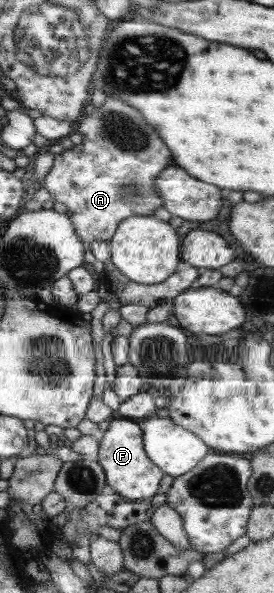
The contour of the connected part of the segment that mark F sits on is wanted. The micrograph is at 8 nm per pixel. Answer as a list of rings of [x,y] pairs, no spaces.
[[[123,417],[111,418],[108,428],[102,432],[98,441],[98,450],[95,460],[104,471],[106,484],[129,501],[149,499],[155,495],[160,487],[159,479],[164,477],[163,472],[150,460],[144,451],[143,431],[138,421]]]

